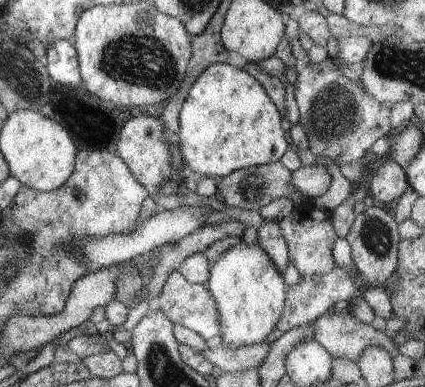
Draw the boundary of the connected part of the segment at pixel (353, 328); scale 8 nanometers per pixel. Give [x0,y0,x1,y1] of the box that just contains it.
[311,309,399,362]

